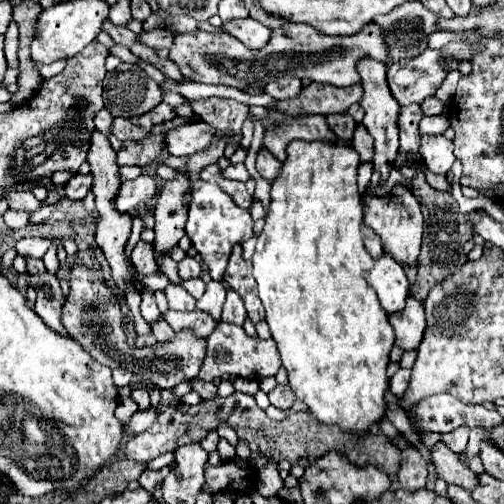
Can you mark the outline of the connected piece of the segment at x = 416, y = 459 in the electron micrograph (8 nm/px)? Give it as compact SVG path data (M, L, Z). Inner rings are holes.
M406 449L402 453L402 467L398 471L398 487L406 489L406 491L414 491L414 489L424 489L426 487L426 461L422 459L422 455L418 453L418 449Z

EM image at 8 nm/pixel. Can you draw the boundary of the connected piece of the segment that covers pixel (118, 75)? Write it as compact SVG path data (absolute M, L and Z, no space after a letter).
M120 63L104 79L104 107L114 117L134 117L162 101L162 87L138 65Z

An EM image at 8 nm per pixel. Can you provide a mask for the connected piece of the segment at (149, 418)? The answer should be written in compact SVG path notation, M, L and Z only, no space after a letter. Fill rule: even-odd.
M156 409L136 411L132 415L132 419L124 425L124 429L130 431L130 433L142 433L142 431L146 431L150 427L150 423L154 423L154 419L156 419Z

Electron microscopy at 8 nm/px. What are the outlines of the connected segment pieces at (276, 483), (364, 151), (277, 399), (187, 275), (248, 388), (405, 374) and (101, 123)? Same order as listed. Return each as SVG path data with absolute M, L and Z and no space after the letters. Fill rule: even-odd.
M268 463L266 467L262 467L262 469L258 471L258 475L260 475L260 481L256 483L256 491L258 491L262 497L276 497L278 491L284 487L276 463Z
M362 124L355 129L351 144L360 156L361 161L372 161L373 139Z
M276 385L276 387L268 393L268 397L270 397L270 403L272 403L274 407L278 407L278 409L290 409L292 403L294 403L294 393L290 391L288 385Z
M186 255L186 257L178 263L178 273L180 273L182 279L192 279L192 277L200 277L202 269L200 269L200 263L198 263L194 257Z
M236 377L236 379L234 379L234 387L236 387L236 391L242 391L242 393L248 393L248 395L254 395L254 393L258 391L258 381Z
M400 367L398 371L396 371L396 375L390 379L390 391L398 397L398 399L402 399L404 397L404 393L406 393L406 387L408 387L408 383L410 383L410 369L404 369L404 367Z
M106 109L98 111L98 115L94 115L94 125L96 125L96 129L102 131L106 137L112 133L112 121L114 121L114 117L112 117Z

